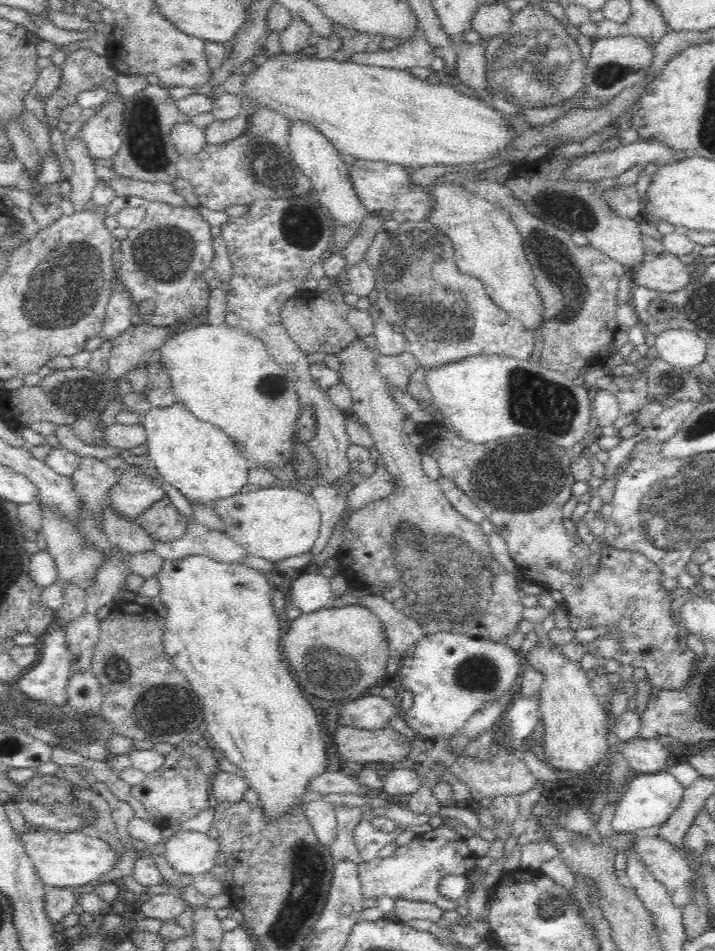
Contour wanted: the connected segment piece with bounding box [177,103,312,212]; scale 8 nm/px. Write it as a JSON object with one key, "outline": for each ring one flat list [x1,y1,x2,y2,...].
{"outline":[[252,103,252,114,248,114,247,118,248,124,242,136,235,137,234,140,223,141,222,144,211,144,206,141,198,152,178,155,177,175,192,184,200,206,226,212,228,207,246,206,250,201,262,197,291,197,312,192,309,177,296,164,288,146,289,119,278,109,260,103]]}

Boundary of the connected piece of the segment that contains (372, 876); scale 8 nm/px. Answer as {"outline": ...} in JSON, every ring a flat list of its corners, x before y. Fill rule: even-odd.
{"outline":[[442,821,440,826,432,827,430,832,416,834,409,843,396,847,390,856,357,864,361,893,365,899,388,896,394,900,403,898,432,903,443,911,455,910,456,902,438,892,438,881,446,875,466,876,476,869,477,857,470,851,466,838,458,834,454,826,446,826,446,822]]}

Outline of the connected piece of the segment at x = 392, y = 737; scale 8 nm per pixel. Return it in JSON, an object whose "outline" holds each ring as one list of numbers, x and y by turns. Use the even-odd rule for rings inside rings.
{"outline":[[338,726,334,730,334,742,340,758,350,762,396,763,406,758,411,750,403,734,392,726,370,730]]}

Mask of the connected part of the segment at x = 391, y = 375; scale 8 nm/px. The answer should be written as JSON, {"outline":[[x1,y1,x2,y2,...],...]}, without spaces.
{"outline":[[404,350,398,356,384,356,378,353,377,367,393,388,408,393,410,376,418,365,409,351]]}

